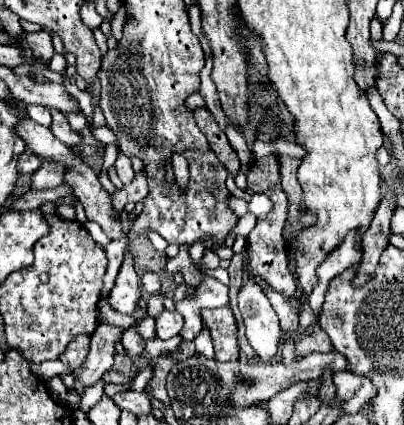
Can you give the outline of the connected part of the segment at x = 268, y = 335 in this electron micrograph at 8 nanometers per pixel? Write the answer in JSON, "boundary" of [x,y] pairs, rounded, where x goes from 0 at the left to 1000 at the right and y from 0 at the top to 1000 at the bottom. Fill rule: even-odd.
{"boundary":[[[614,659],[589,692],[589,725],[604,748],[609,795],[649,852],[668,852],[693,824],[693,762],[653,682]]]}

